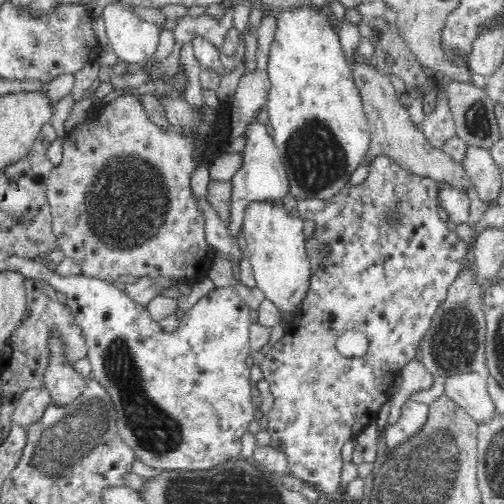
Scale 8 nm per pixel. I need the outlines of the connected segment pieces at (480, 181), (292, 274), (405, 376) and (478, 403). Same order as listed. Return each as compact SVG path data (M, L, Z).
M467 145L461 160L468 177L472 179L476 192L483 202L495 200L501 190L501 168L495 163L489 149Z
M249 201L243 215L246 258L251 262L257 287L276 307L295 313L308 288L311 263L305 249L302 218L290 216L286 206L276 206L272 201Z
M414 359L401 368L401 385L394 394L394 400L391 400L390 413L385 424L384 433L390 424L394 424L400 418L402 405L408 400L414 392L425 392L434 384L432 373L426 368L426 365Z
M464 372L446 376L443 395L463 408L476 422L490 417L495 410L486 391L484 376L479 373Z

